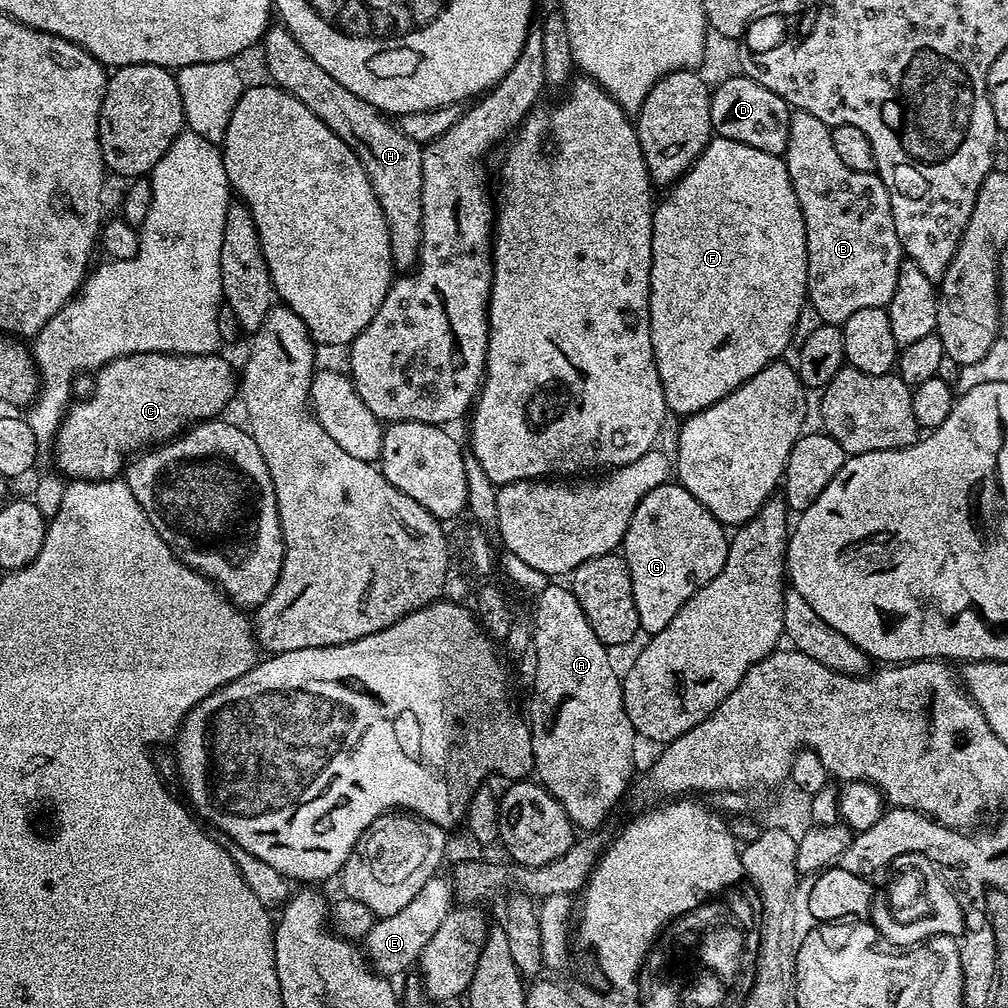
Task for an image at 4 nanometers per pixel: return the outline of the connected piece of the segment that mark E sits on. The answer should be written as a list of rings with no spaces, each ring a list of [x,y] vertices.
[[[437,874],[414,894],[414,899],[407,906],[402,906],[398,914],[381,916],[373,923],[372,928],[363,938],[362,947],[368,955],[367,963],[382,976],[396,978],[399,972],[404,972],[408,967],[415,965],[419,956],[430,940],[434,930],[446,918],[446,914],[454,907],[454,896],[446,883],[445,877]]]

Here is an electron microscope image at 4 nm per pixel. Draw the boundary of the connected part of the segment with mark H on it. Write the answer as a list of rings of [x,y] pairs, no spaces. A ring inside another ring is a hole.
[[[269,27],[264,34],[263,48],[264,64],[272,75],[269,76],[271,83],[298,98],[298,102],[302,102],[310,114],[326,122],[326,126],[330,126],[330,130],[334,130],[334,134],[338,134],[338,138],[342,138],[342,142],[354,150],[358,162],[362,162],[362,170],[366,170],[366,178],[370,178],[374,198],[378,198],[378,206],[382,206],[382,218],[386,218],[393,269],[400,274],[415,269],[422,242],[421,145],[406,138],[399,123],[370,106],[370,102],[358,98],[358,94],[350,94],[346,86],[334,82],[334,78],[330,78],[330,74],[326,74],[326,70],[322,70],[322,66],[318,66],[318,62],[314,62],[306,50],[302,50],[287,28]]]

